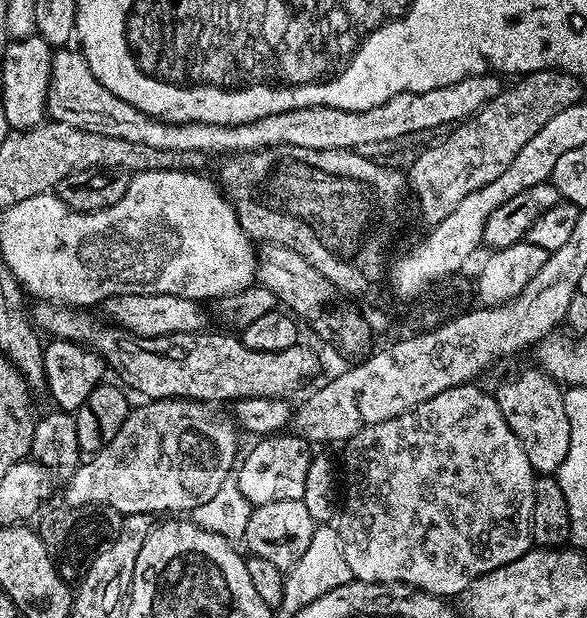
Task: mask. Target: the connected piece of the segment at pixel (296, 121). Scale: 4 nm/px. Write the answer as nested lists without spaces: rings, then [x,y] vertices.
[[[61,46],[53,53],[51,62],[51,78],[49,89],[45,99],[45,111],[50,121],[58,120],[67,126],[75,126],[75,130],[87,130],[87,134],[103,134],[103,138],[123,138],[127,142],[143,142],[143,146],[155,146],[155,150],[199,150],[206,154],[213,152],[225,152],[224,154],[236,154],[239,152],[257,152],[260,148],[274,148],[275,146],[303,146],[311,150],[365,150],[369,143],[382,142],[387,139],[404,141],[405,136],[413,136],[416,132],[427,132],[431,128],[441,128],[444,124],[454,125],[475,115],[481,108],[487,106],[503,89],[500,75],[484,72],[478,76],[463,78],[463,82],[455,82],[451,86],[439,86],[435,90],[423,90],[422,92],[404,92],[395,94],[387,102],[375,106],[371,110],[335,110],[331,106],[311,106],[299,110],[287,110],[279,114],[271,114],[267,118],[259,118],[250,124],[204,124],[203,122],[191,122],[190,124],[169,124],[165,120],[157,120],[153,116],[143,114],[143,110],[135,110],[131,102],[123,102],[95,74],[91,74],[91,66],[87,66],[87,58],[79,50],[72,52],[72,47]]]

